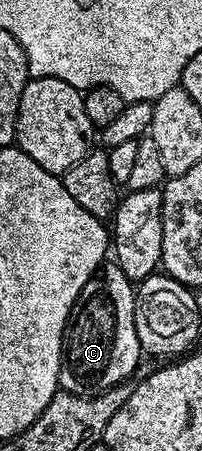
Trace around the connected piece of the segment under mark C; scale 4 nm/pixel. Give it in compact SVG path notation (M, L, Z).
M114 262L104 263L92 274L89 282L85 282L77 302L71 308L67 326L63 329L63 357L59 367L59 387L62 391L74 396L96 396L108 392L110 388L116 388L118 384L128 383L132 379L130 376L136 375L141 363L135 325L136 291L136 285Z

